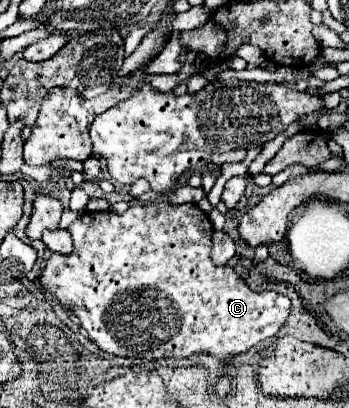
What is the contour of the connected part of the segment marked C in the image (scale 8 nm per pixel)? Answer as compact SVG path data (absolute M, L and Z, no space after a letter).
M152 202L152 204L136 204L130 206L124 214L114 214L114 212L84 212L80 218L76 218L70 226L68 232L74 242L74 250L70 256L50 256L46 262L46 268L40 276L40 286L42 290L50 292L66 310L70 310L74 316L80 320L80 328L88 334L88 340L92 340L100 350L114 354L114 356L126 356L126 358L146 358L146 360L158 360L158 358L170 358L170 356L192 356L198 352L208 352L216 356L220 362L226 362L232 356L238 356L242 352L248 352L252 346L258 342L272 338L278 334L280 326L290 314L290 300L282 294L276 292L254 292L248 288L248 284L236 274L234 268L230 266L216 266L210 258L210 248L212 248L212 222L208 214L204 214L198 204L185 203L171 205L166 202Z

